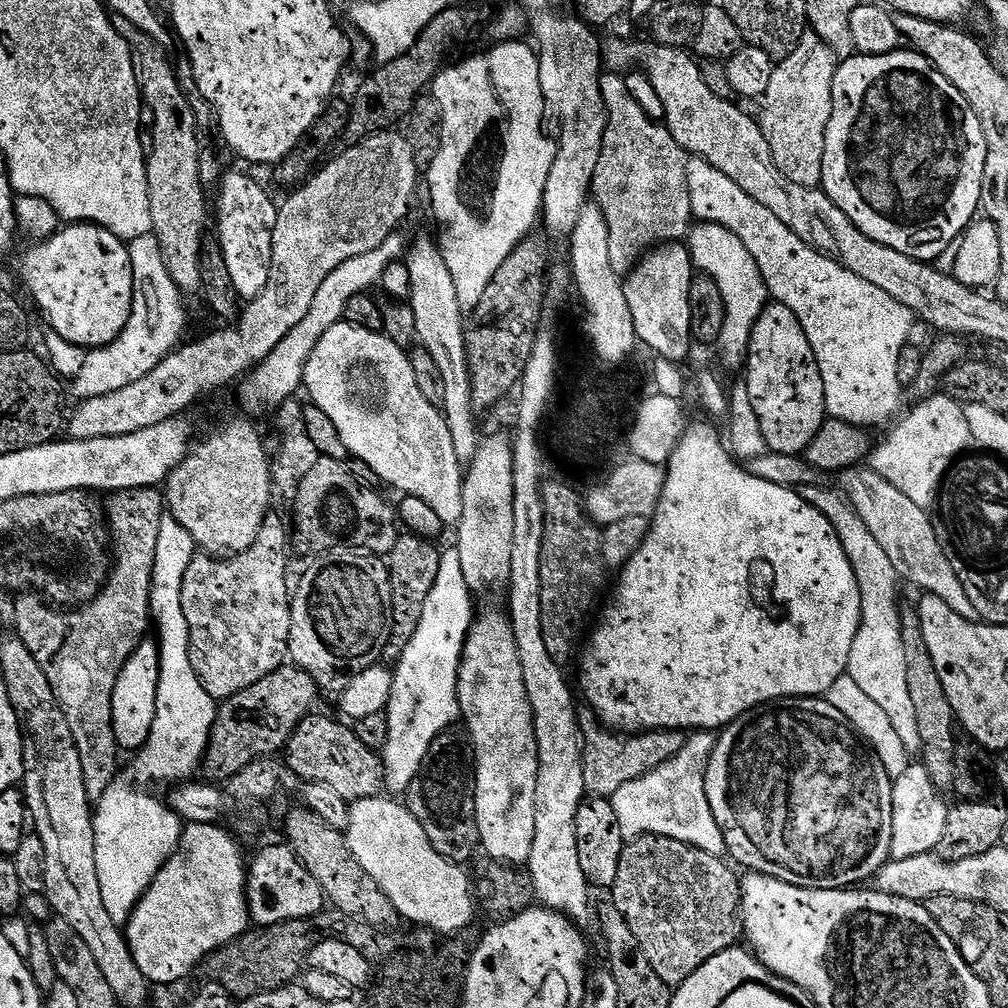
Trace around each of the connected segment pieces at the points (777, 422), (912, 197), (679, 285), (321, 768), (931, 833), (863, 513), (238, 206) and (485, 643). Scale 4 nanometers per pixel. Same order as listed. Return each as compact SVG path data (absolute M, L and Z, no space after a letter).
M769 303L758 318L752 331L748 347L748 363L746 365L746 381L748 383L751 405L758 416L762 428L765 446L769 453L778 455L800 456L814 442L814 434L824 425L826 419L826 390L822 386L822 374L818 370L818 362L814 358L814 350L794 314L784 304Z
M897 50L887 52L885 56L862 56L854 54L849 60L837 67L832 83L832 113L826 130L826 154L822 158L822 191L834 201L838 210L862 230L874 242L882 246L890 246L890 250L898 250L898 254L906 254L915 260L936 262L944 251L951 249L968 229L968 225L977 219L982 205L982 182L986 170L986 138L982 130L982 122L978 122L978 114L970 110L966 98L958 94L958 90L933 66L925 56L915 50Z
M684 242L657 244L644 253L624 280L626 303L634 318L636 339L653 348L664 360L684 360L694 348L690 326L690 282L694 275L692 255Z
M305 716L287 743L289 770L294 775L301 776L301 781L331 786L349 802L381 795L385 791L381 753L375 748L365 746L358 739L355 727L344 724L339 724L328 716Z
M920 762L909 763L902 776L892 781L892 833L888 854L893 860L902 858L914 858L915 856L927 856L935 853L938 842L942 842L942 834L946 831L946 818L948 817L949 805L944 804L944 796L939 788L931 781L927 770Z
M857 466L848 469L841 473L840 480L841 491L847 497L853 512L858 514L878 546L885 551L901 581L920 588L919 591L923 593L940 598L950 610L954 610L967 621L978 622L978 610L968 599L965 587L958 581L950 560L938 542L935 521L929 511L911 501L906 494L869 467Z
M226 171L218 184L219 190L216 204L214 200L215 235L226 258L226 270L230 270L234 290L240 295L241 301L247 302L258 298L266 282L270 282L278 204L268 197L267 190L258 181L251 180L244 172Z
M490 612L473 621L460 656L456 693L474 757L479 847L489 856L489 861L527 865L534 846L538 742L522 678L522 664L518 662L517 644L505 613Z

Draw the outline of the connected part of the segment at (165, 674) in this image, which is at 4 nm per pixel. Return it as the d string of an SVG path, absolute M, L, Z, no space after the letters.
M164 515L158 526L158 550L156 565L152 575L152 607L150 609L154 628L160 631L158 643L160 646L160 677L158 678L158 702L154 714L154 726L150 730L150 738L131 757L132 765L121 771L113 780L106 794L95 801L94 815L94 858L98 862L98 886L102 886L102 903L110 918L121 926L127 925L136 904L144 897L144 892L154 882L158 870L176 853L180 845L182 821L175 815L167 803L155 800L150 793L144 792L151 784L168 784L175 786L181 782L193 779L196 771L200 772L208 742L211 738L211 728L214 726L217 701L202 686L198 674L194 674L194 666L190 666L190 626L186 626L186 614L182 614L182 578L186 578L186 570L190 562L198 554L194 538L186 534L186 526L182 526L172 516Z

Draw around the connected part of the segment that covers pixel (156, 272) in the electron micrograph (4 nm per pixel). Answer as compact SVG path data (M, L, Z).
M149 234L134 238L128 244L128 253L134 274L130 322L126 322L126 330L122 330L122 334L114 338L114 342L104 348L86 351L86 363L82 365L81 372L70 380L77 401L105 396L138 382L138 378L146 378L146 374L150 374L150 370L154 370L158 362L175 352L185 339L184 323L188 320L187 314L184 313L185 297L174 278L170 278L170 270L164 264L156 237Z

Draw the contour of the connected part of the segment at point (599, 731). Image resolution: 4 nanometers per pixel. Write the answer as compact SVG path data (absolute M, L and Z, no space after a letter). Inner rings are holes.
M595 712L579 713L584 738L584 787L592 796L610 798L626 782L642 778L650 770L670 762L682 750L686 736L680 730L649 730L639 734L617 734L600 723Z

